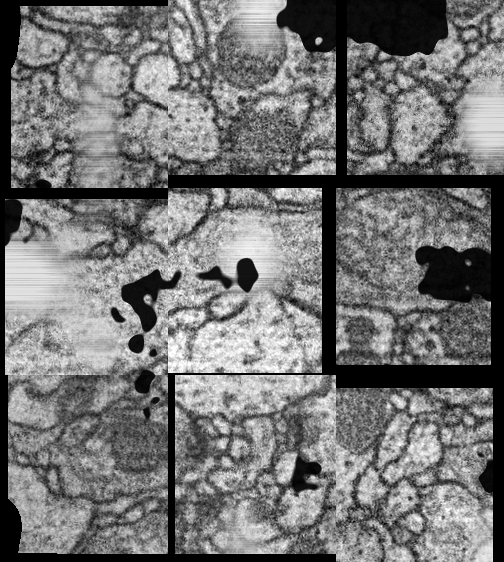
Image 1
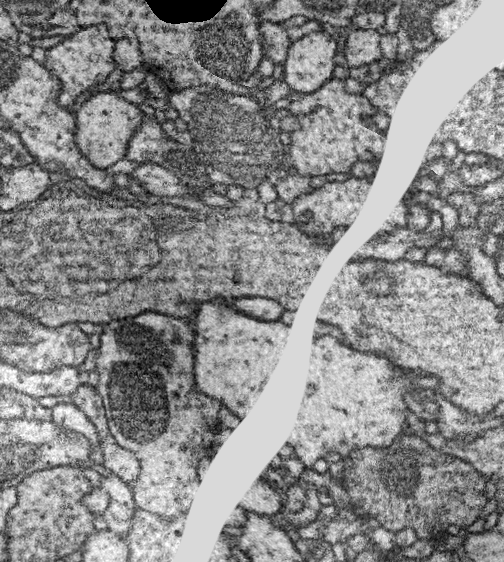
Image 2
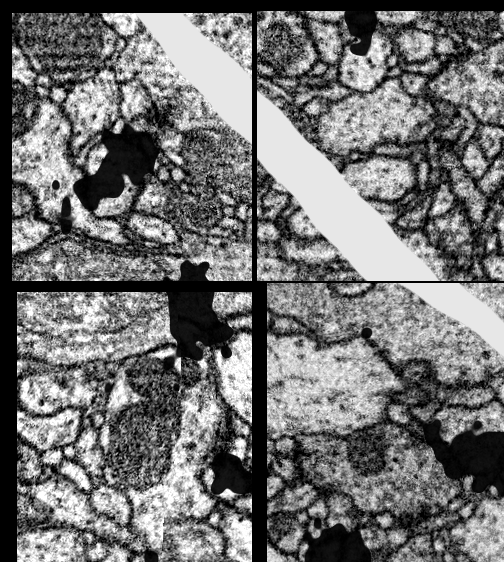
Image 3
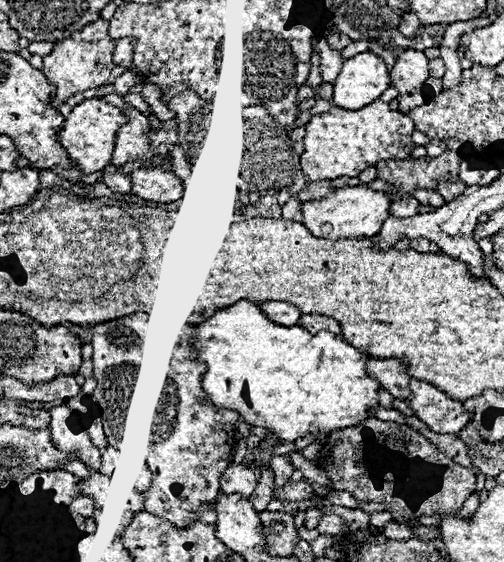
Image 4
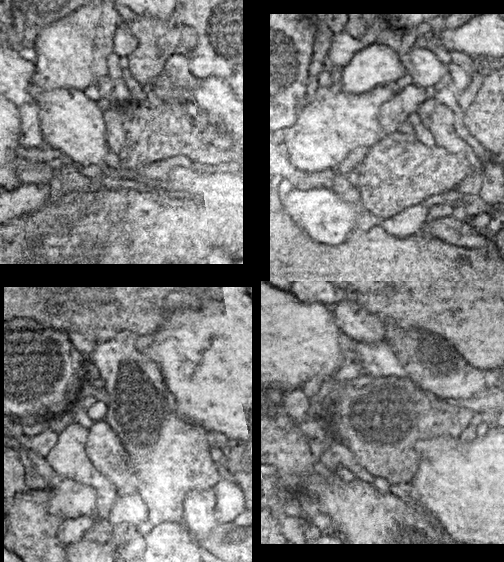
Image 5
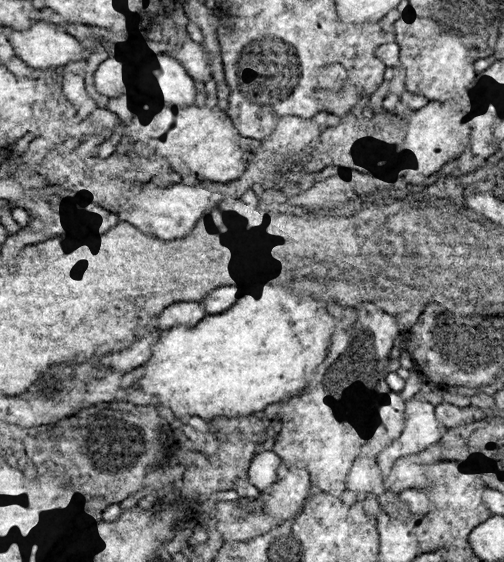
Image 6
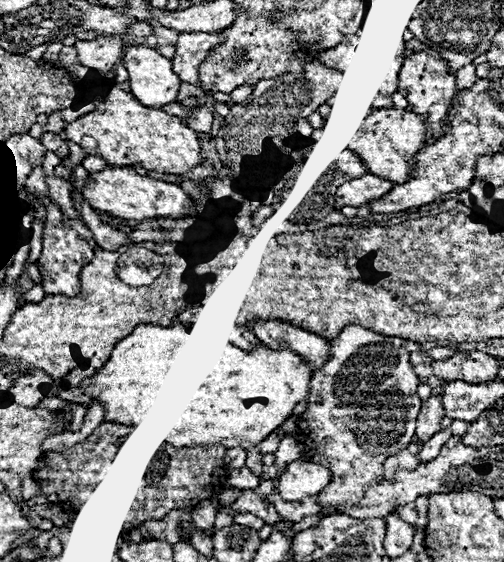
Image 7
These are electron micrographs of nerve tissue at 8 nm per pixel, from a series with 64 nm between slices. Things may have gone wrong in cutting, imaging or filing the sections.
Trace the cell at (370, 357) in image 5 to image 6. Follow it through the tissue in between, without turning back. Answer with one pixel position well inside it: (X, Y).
(103, 385)

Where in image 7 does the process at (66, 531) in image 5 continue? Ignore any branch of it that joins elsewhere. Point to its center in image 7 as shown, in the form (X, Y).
(406, 513)

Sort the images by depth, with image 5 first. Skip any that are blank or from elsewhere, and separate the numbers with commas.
5, 6, 1, 4, 2, 3, 7

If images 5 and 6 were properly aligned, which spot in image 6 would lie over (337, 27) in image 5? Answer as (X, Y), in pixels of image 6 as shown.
(197, 36)

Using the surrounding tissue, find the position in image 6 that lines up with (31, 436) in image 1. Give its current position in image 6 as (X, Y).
(8, 437)

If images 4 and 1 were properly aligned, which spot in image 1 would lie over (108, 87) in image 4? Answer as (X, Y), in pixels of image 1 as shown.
(396, 76)

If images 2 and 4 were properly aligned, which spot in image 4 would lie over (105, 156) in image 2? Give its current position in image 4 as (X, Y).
(96, 160)

